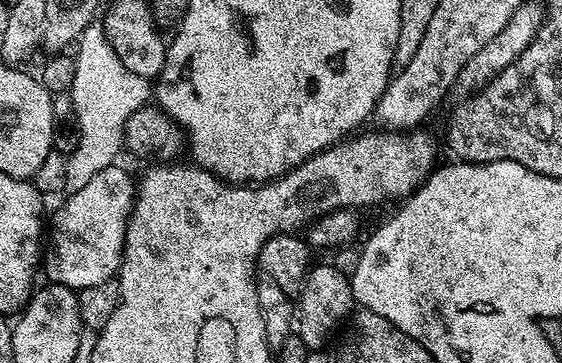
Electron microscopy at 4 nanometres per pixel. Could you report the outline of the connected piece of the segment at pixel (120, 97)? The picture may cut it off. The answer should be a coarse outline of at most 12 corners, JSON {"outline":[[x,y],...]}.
{"outline":[[93,23],[73,53],[68,194],[116,164],[153,97]]}

